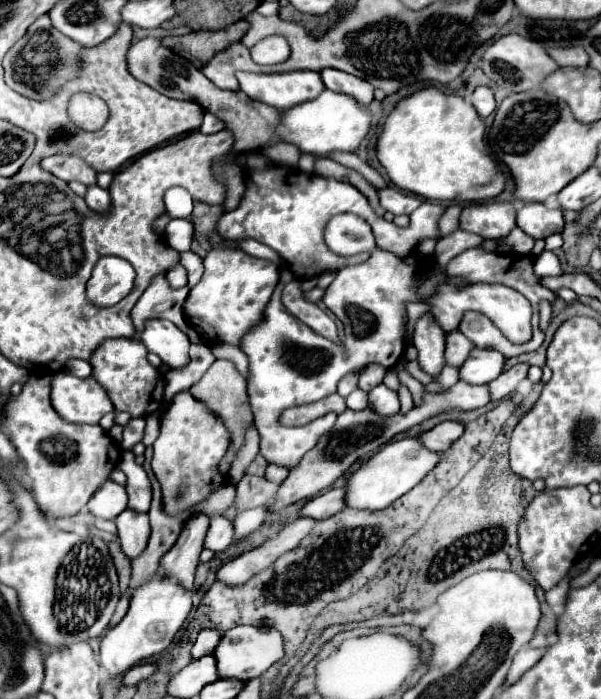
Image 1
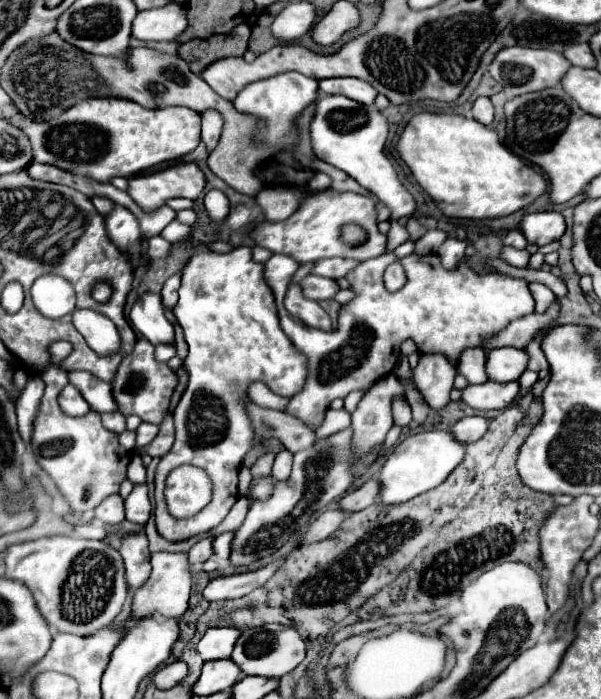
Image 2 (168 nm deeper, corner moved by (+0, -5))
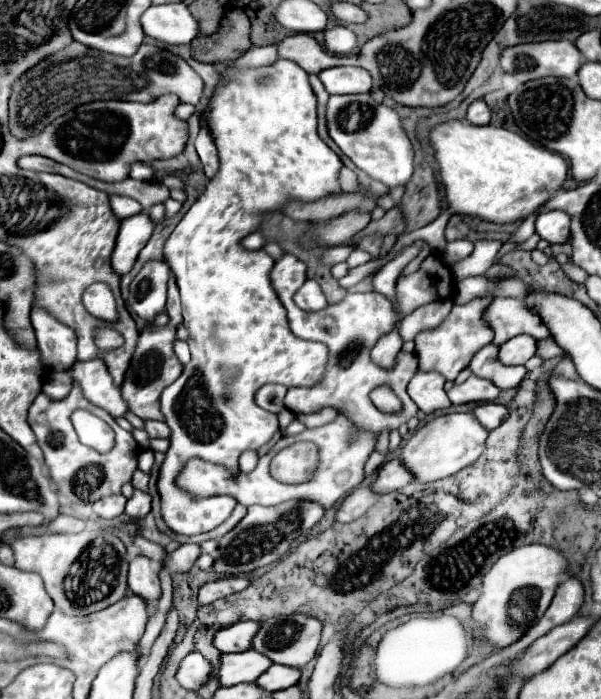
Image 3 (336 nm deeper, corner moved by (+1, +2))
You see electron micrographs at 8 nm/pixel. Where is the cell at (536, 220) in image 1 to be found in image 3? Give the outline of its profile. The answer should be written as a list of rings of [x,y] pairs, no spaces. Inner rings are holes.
[[[562,210],[542,212],[536,220],[536,232],[550,244],[564,244],[570,240],[570,216]]]

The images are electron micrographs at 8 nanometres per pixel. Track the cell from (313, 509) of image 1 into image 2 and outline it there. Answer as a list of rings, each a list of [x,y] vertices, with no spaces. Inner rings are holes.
[[[367,481],[365,485],[361,485],[359,489],[343,495],[337,503],[337,509],[345,511],[345,513],[353,513],[353,511],[361,511],[365,507],[369,507],[375,501],[375,495],[379,493],[379,483],[377,481]]]

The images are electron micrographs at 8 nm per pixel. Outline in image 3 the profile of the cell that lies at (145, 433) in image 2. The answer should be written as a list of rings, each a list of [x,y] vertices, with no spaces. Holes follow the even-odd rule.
[[[148,420],[144,430],[148,432],[150,438],[170,438],[170,428],[164,422],[152,422],[152,420]]]

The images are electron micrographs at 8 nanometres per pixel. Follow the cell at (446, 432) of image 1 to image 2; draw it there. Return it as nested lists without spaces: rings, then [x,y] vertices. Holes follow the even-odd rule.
[[[465,417],[465,419],[457,421],[457,423],[449,429],[449,433],[451,433],[459,443],[463,443],[463,445],[481,439],[485,431],[487,431],[487,419],[483,419],[483,417]]]

